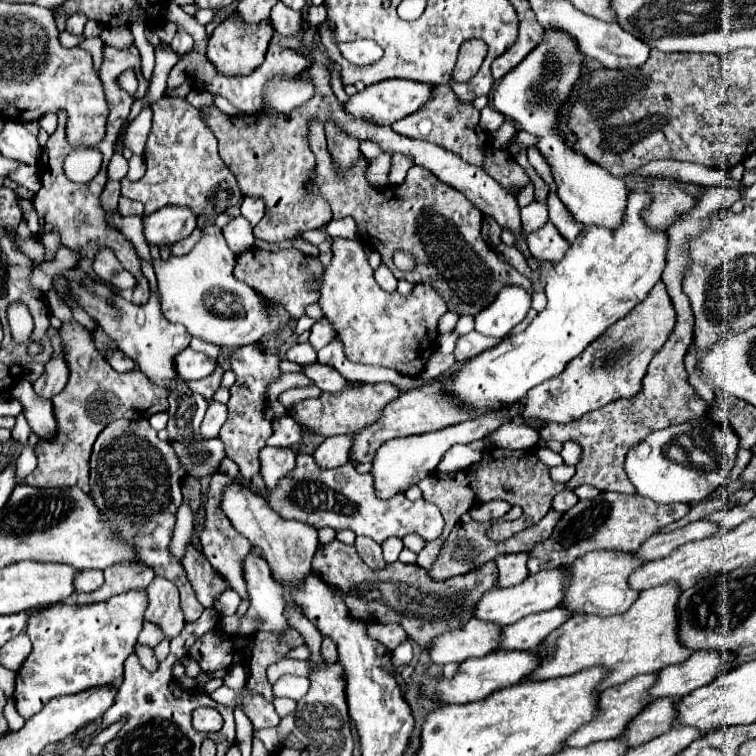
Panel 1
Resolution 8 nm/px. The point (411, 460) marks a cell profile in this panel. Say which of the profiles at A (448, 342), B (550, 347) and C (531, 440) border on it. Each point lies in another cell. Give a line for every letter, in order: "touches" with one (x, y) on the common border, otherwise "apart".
A: apart
B: touches (512, 403)
C: touches (499, 426)

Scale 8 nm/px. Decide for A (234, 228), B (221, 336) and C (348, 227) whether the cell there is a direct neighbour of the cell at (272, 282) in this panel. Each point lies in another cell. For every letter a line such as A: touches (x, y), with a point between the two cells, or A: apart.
A: touches (244, 251)
B: touches (257, 293)
C: apart

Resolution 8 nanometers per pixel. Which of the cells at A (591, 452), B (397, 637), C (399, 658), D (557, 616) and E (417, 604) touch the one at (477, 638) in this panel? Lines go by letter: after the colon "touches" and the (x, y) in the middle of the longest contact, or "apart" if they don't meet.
A: apart
B: apart
C: apart
D: touches (501, 638)
E: touches (448, 631)

